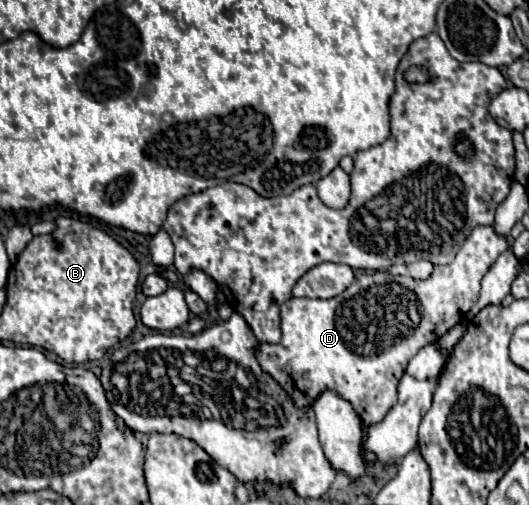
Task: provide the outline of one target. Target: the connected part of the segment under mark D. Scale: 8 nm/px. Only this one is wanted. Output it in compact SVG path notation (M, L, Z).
M476 226L458 250L454 262L448 266L436 266L434 274L428 280L414 280L410 286L404 286L404 280L394 280L386 286L386 272L376 272L362 274L340 296L334 296L330 300L290 298L280 306L280 344L262 344L258 346L258 350L254 350L254 356L264 372L268 372L288 392L296 408L312 406L326 390L332 390L340 398L348 400L362 420L366 438L366 430L372 424L384 420L388 410L396 406L398 382L406 372L408 360L420 348L432 344L430 332L434 332L432 340L440 338L464 318L464 314L470 310L472 302L476 302L480 294L480 280L506 248L508 242L500 238L492 226Z

